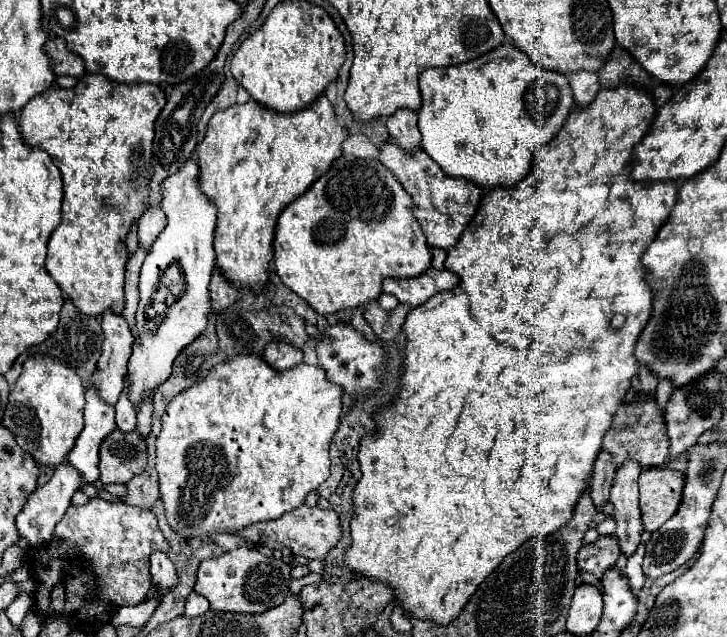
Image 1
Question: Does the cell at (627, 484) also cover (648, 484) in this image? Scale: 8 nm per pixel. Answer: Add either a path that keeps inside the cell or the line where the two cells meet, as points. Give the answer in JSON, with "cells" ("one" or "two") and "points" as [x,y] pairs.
{"cells":"two","points":[[644,469],[643,473],[639,476],[638,479],[638,487],[640,492],[641,522],[644,530]]}

